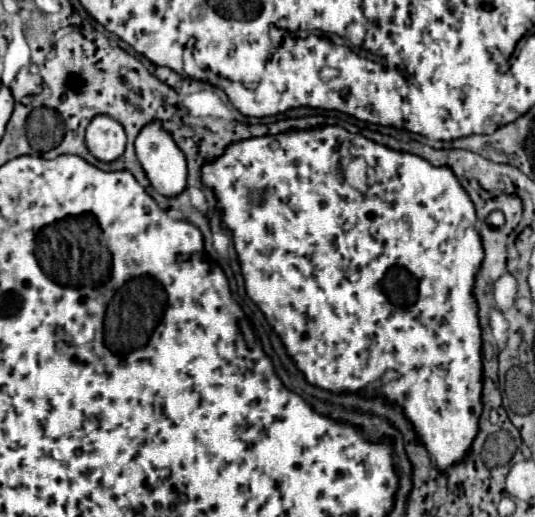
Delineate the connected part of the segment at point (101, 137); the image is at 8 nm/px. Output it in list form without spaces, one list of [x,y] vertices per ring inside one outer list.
[[[99,114],[87,126],[85,144],[97,160],[113,162],[125,150],[125,130],[117,120]]]

